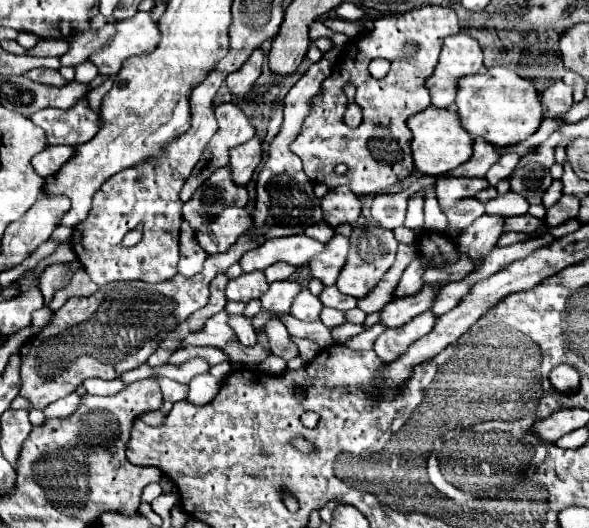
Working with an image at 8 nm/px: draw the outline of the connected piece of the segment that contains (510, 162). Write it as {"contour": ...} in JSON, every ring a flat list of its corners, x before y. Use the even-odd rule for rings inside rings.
{"contour":[[503,154,503,158,501,158,501,160,487,172,485,178,489,180,491,186,495,186,499,180,511,176,511,172,513,172,515,166,519,164,519,160,521,160,519,154]]}

